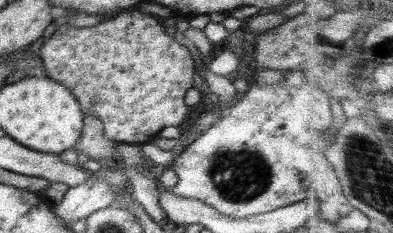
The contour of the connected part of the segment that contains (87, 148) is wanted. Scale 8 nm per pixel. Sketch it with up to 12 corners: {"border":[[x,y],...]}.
{"border":[[94,114],[83,119],[73,149],[99,161],[111,157],[118,142],[104,137]]}

